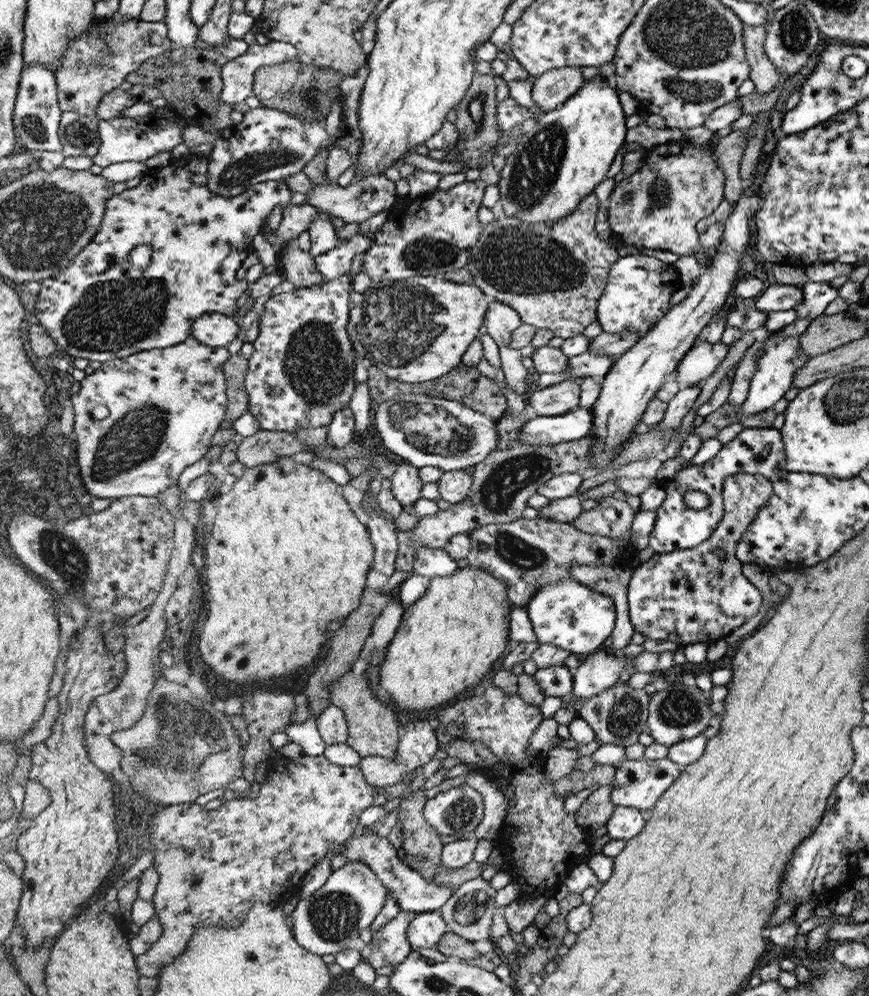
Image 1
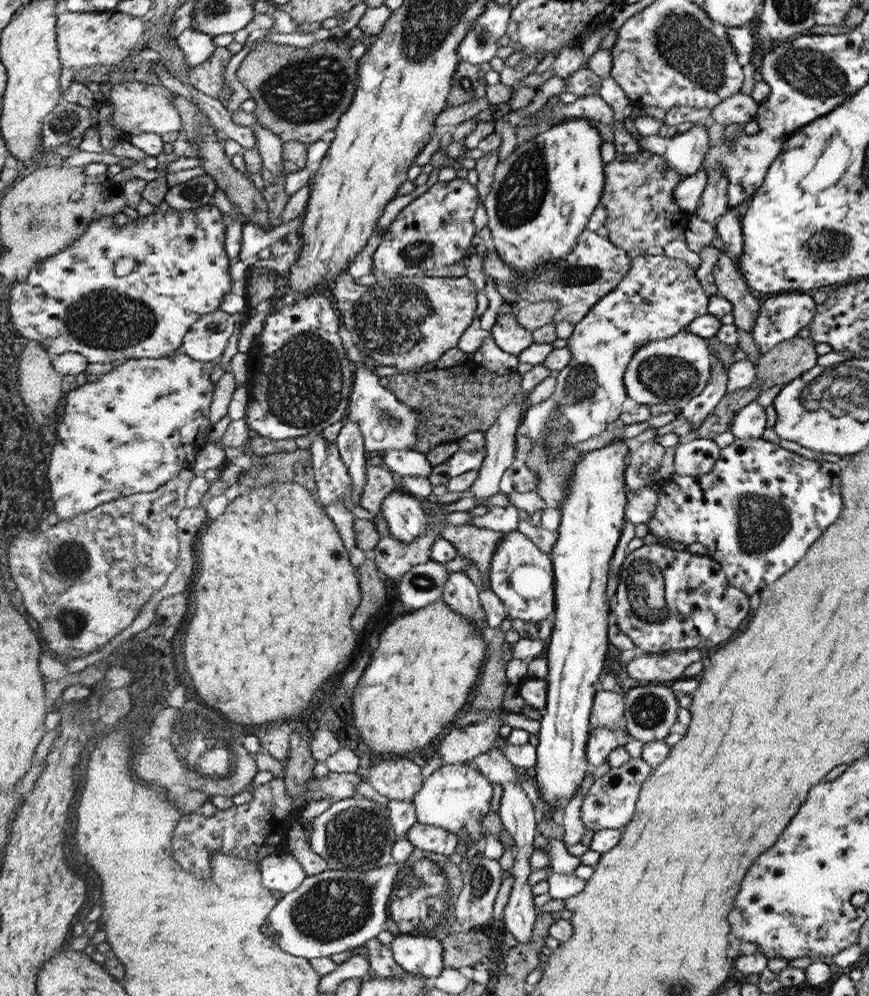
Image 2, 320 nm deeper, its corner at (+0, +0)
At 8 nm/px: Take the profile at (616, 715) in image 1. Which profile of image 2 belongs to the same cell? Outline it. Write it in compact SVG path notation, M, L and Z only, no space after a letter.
M623 724L618 731L598 728L592 732L591 740L587 741L587 762L591 767L597 768L604 764L612 750L616 747L624 747L630 739L624 728Z

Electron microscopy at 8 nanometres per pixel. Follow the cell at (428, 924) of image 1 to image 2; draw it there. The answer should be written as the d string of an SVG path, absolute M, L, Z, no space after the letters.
M438 926L431 935L410 935L400 934L397 935L393 941L389 944L394 957L394 960L408 973L421 974L426 976L429 980L434 980L438 975L442 974L445 968L444 962L442 962L442 941L451 932L443 931L443 927Z

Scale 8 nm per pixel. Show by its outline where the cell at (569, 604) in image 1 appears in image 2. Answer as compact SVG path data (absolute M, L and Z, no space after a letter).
M518 530L506 533L506 539L499 544L494 554L490 572L490 590L500 598L511 620L520 619L532 624L544 619L553 619L554 604L554 577L550 555L544 554L525 534Z

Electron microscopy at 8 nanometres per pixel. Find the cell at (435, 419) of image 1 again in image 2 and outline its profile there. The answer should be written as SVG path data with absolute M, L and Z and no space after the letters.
M367 357L366 362L360 365L359 370L355 372L356 380L354 391L351 394L351 408L348 411L348 419L359 424L366 453L381 455L388 449L415 450L420 440L420 424L423 425L425 422L420 422L416 418L419 414L410 412L410 405L403 404L390 389L380 385L379 376L375 371L375 368L378 368L379 365L376 361Z

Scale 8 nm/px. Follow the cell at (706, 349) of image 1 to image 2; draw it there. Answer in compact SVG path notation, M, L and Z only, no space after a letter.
M688 331L668 339L658 339L644 344L626 371L627 396L636 404L669 404L672 408L683 408L692 398L698 396L711 377L711 351L707 339Z

